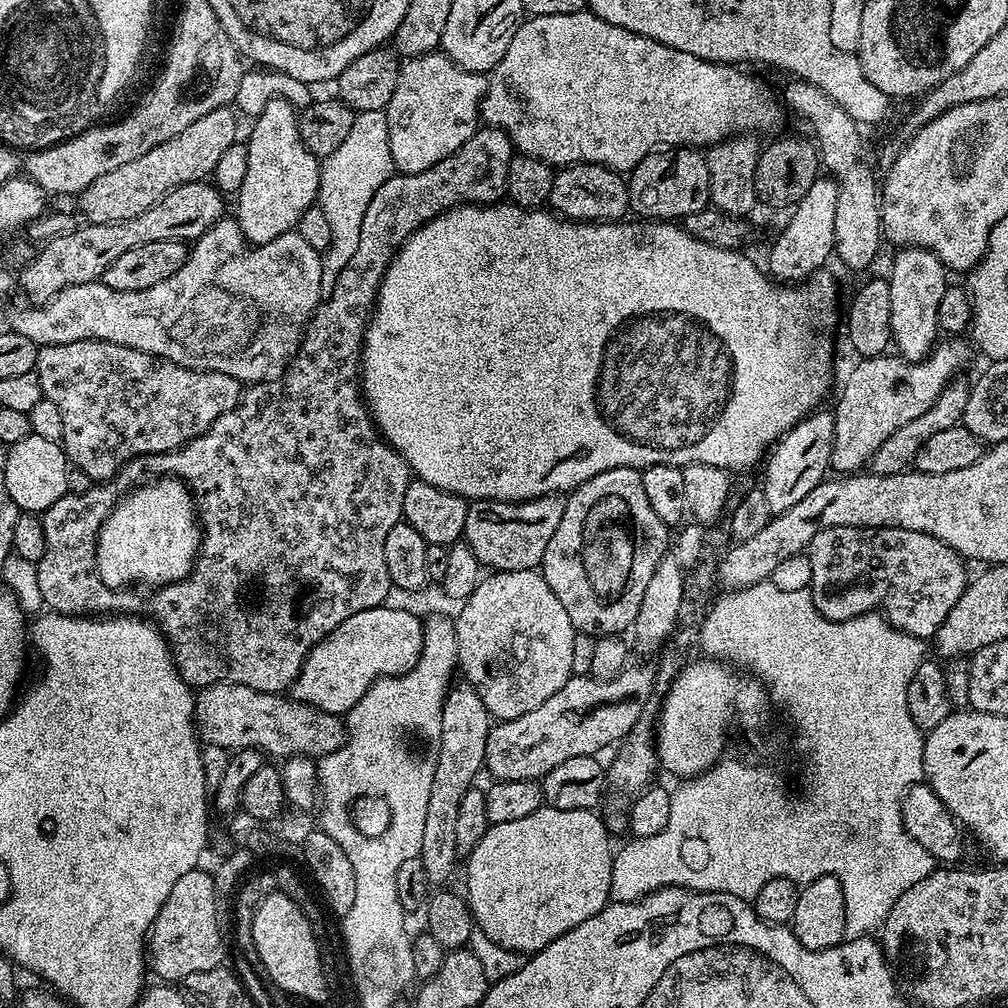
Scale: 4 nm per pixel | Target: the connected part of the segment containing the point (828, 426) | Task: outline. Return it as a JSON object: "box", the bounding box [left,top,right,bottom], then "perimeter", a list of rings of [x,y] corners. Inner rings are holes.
{"box":[762,410,835,514],"perimeter":[[[817,410],[805,420],[799,420],[786,435],[780,437],[771,449],[764,468],[764,484],[762,490],[766,494],[766,506],[774,514],[790,510],[790,506],[802,502],[814,486],[826,479],[832,463],[832,439],[834,438],[835,415],[831,411]],[[772,456],[772,457],[771,457]],[[825,471],[825,472],[824,472]]]}

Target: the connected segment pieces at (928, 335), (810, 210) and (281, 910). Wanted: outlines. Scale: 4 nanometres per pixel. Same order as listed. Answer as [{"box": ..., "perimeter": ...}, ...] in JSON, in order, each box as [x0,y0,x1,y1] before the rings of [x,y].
[{"box":[887,247,949,360],"perimeter":[[[901,247],[900,252],[892,260],[892,273],[887,273],[890,286],[890,330],[895,351],[906,360],[923,360],[932,351],[938,340],[938,304],[942,300],[943,292],[949,288],[949,273],[944,264],[933,252],[924,248]]]},{"box":[767,178,840,282],"perimeter":[[[818,178],[802,194],[802,198],[791,209],[788,221],[780,232],[780,237],[768,252],[767,275],[780,282],[803,282],[825,267],[824,263],[834,256],[834,209],[838,207],[840,185],[835,179]]]},{"box":[253,890,324,997],"perimeter":[[[275,890],[256,908],[253,940],[258,958],[265,967],[267,979],[273,985],[301,987],[305,996],[316,997],[324,993],[324,980],[316,957],[316,948],[321,941],[304,912],[305,909],[296,905],[286,894]]]}]

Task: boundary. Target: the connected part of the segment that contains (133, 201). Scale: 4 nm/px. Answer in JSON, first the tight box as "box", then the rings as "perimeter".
{"box":[90,106,237,224],"perimeter":[[[228,106],[210,110],[210,114],[202,114],[198,122],[190,122],[182,134],[174,134],[174,138],[162,142],[162,146],[146,150],[142,158],[125,162],[118,170],[102,174],[102,178],[94,178],[90,186],[96,188],[96,224],[138,218],[138,214],[157,204],[170,190],[190,182],[207,181],[223,152],[237,143],[235,115],[237,113]]]}

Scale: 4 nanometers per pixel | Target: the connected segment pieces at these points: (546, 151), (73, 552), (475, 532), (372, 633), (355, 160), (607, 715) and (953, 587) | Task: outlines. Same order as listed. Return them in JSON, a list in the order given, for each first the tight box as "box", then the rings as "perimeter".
[{"box":[480,10,781,174],"perimeter":[[[591,10],[553,16],[534,16],[521,23],[506,54],[502,54],[502,62],[492,67],[488,76],[488,89],[484,100],[480,103],[480,114],[485,125],[502,129],[512,139],[512,147],[517,153],[533,156],[553,166],[601,164],[613,168],[618,173],[628,174],[634,166],[638,166],[638,162],[642,162],[644,156],[657,151],[661,146],[701,146],[700,144],[711,146],[737,134],[752,134],[755,128],[760,132],[770,131],[780,120],[781,101],[777,93],[776,96],[772,93],[772,88],[766,81],[759,80],[756,76],[747,76],[744,72],[747,71],[731,64],[716,64],[712,60],[694,58],[694,54],[662,46],[662,42],[654,42],[642,34],[622,30],[622,26],[614,26],[598,18]]]},{"box":[36,482,140,617],"perimeter":[[[100,482],[89,492],[69,491],[68,495],[58,498],[54,506],[50,506],[42,513],[44,529],[46,530],[46,554],[36,563],[38,570],[38,586],[42,589],[44,608],[53,612],[60,612],[63,616],[99,617],[101,614],[132,614],[137,611],[140,600],[132,590],[113,590],[99,580],[96,573],[96,540],[99,538],[100,528],[107,519],[109,512],[122,496],[126,488],[117,482]]]},{"box":[463,494,565,572],"perimeter":[[[557,494],[537,500],[474,500],[468,505],[463,543],[474,550],[474,558],[492,572],[536,570],[543,565],[546,546],[562,522],[565,497]]]},{"box":[290,606,424,714],"perimeter":[[[381,606],[362,610],[338,626],[308,652],[290,696],[320,712],[347,714],[358,698],[382,676],[400,675],[414,667],[424,645],[421,617],[404,608]]]},{"box":[318,110,394,293],"perimeter":[[[366,110],[356,113],[354,126],[350,134],[334,150],[334,154],[323,157],[320,166],[320,195],[318,207],[326,214],[330,226],[330,246],[322,253],[322,293],[334,290],[338,274],[354,258],[354,249],[358,247],[358,234],[362,231],[362,218],[366,215],[366,206],[374,198],[378,186],[394,175],[390,138],[388,137],[387,111]]]},{"box":[486,664,654,780],"perimeter":[[[635,664],[609,680],[573,675],[558,694],[550,694],[530,714],[493,723],[486,738],[486,772],[496,780],[540,780],[570,758],[596,756],[603,748],[619,745],[645,712],[646,702],[654,696],[653,669]]]},{"box":[806,526,970,640],"perimeter":[[[830,526],[814,534],[806,555],[813,575],[812,601],[826,619],[849,620],[879,610],[893,628],[920,640],[935,637],[970,579],[964,557],[918,530]]]}]

